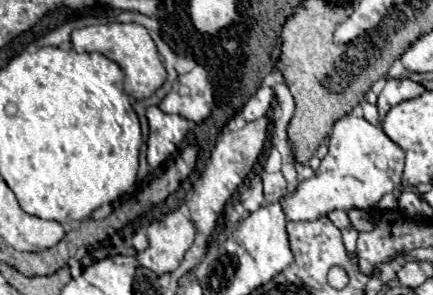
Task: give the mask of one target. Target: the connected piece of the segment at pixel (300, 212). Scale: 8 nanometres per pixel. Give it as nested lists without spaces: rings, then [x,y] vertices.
[[[346,115],[336,121],[328,143],[328,153],[314,171],[314,177],[298,183],[294,193],[280,199],[280,205],[288,221],[316,221],[334,209],[374,211],[382,195],[392,193],[400,185],[402,167],[404,151],[390,141],[380,127],[362,117]]]

